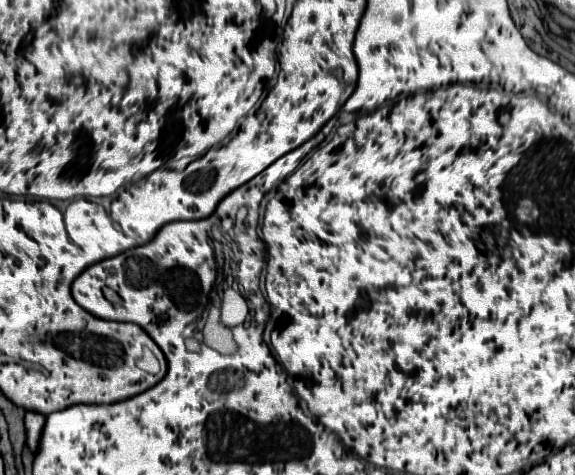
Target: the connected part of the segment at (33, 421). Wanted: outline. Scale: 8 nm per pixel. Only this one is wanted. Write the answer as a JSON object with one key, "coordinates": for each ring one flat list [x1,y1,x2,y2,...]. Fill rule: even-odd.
{"coordinates":[[26,411,26,419,24,419,24,423,26,423,26,445,32,453,36,453,40,447,44,421,46,421,44,415,34,413,34,411]]}

